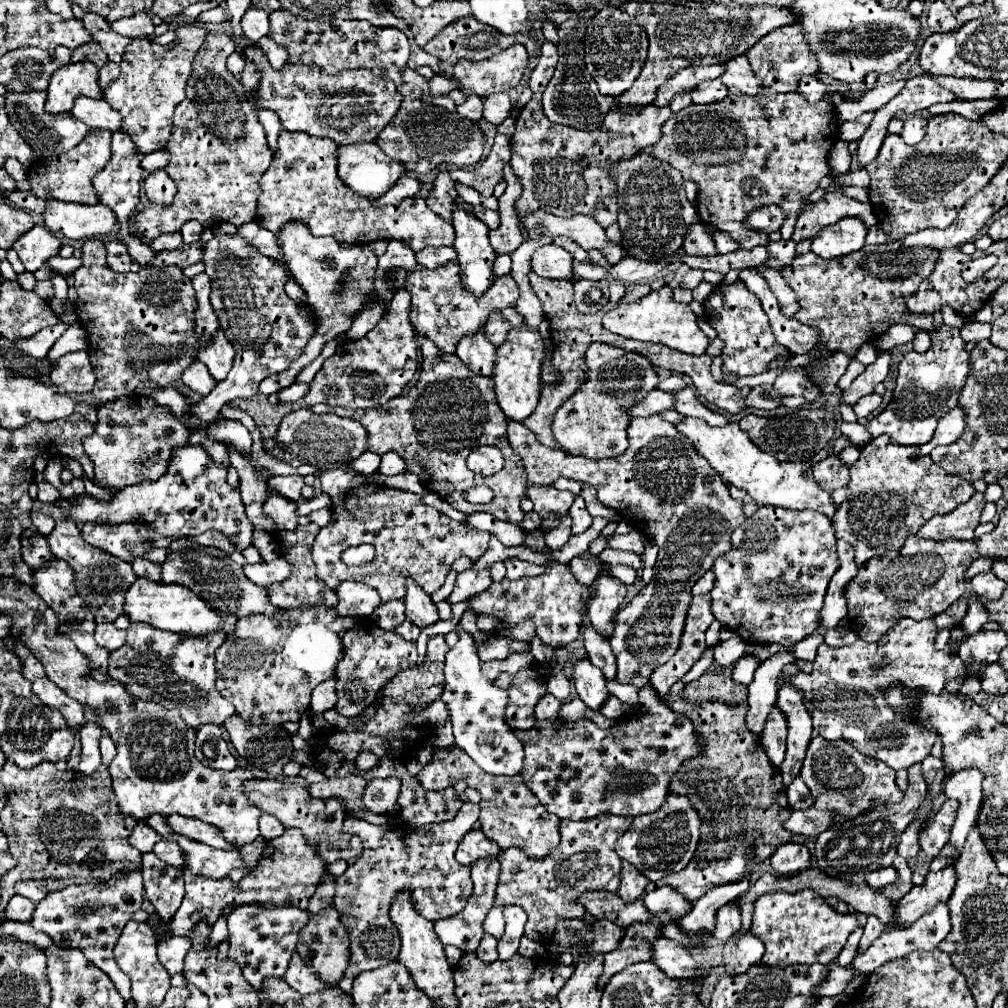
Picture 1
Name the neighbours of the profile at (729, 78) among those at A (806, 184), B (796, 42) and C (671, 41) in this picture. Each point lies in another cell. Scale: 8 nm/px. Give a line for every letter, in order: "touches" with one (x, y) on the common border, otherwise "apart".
A: touches (746, 94)
B: touches (753, 71)
C: touches (733, 57)

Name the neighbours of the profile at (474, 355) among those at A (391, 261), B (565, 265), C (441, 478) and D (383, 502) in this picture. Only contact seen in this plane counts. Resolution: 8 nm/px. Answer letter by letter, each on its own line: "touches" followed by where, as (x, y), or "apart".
A: apart
B: apart
C: touches (469, 368)
D: apart

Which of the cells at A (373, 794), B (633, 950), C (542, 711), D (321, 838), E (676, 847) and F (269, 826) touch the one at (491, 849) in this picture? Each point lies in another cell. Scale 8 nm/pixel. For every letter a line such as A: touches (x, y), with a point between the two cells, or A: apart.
A: apart
B: apart
C: apart
D: apart
E: apart
F: apart

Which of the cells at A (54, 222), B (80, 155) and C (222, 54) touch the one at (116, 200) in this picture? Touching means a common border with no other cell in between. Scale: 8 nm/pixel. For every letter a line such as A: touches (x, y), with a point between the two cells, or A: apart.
A: touches (111, 211)
B: touches (101, 169)
C: touches (133, 217)

